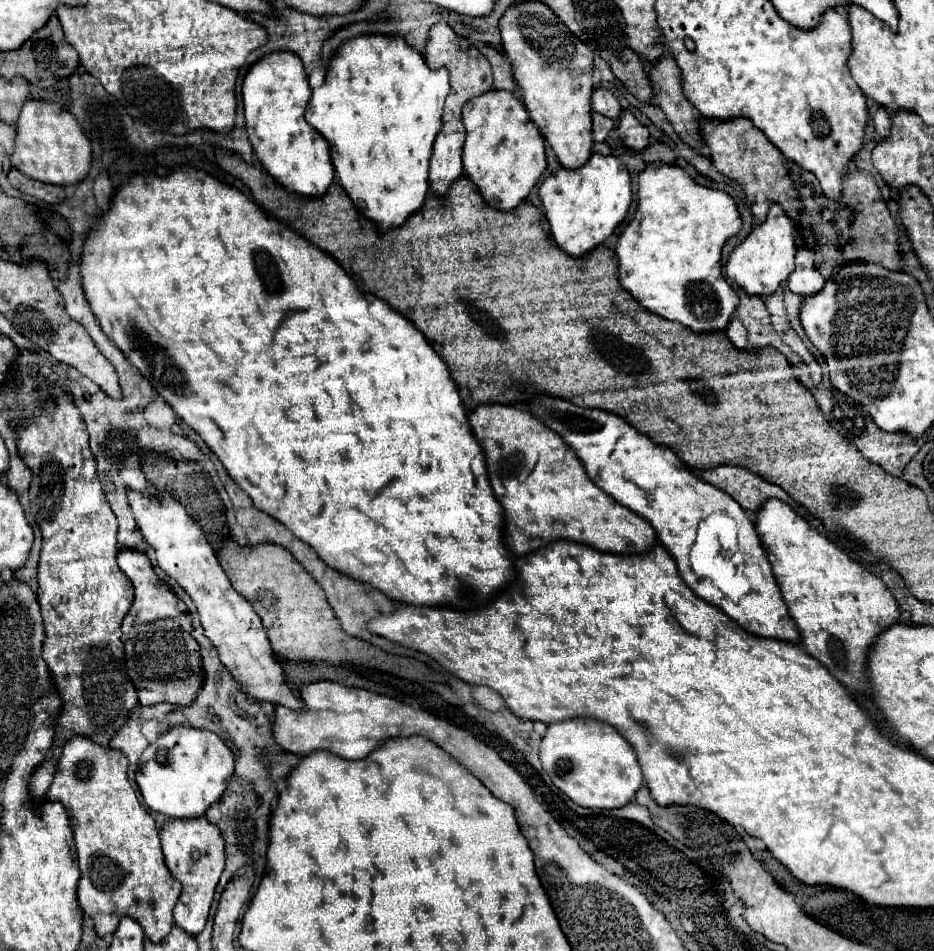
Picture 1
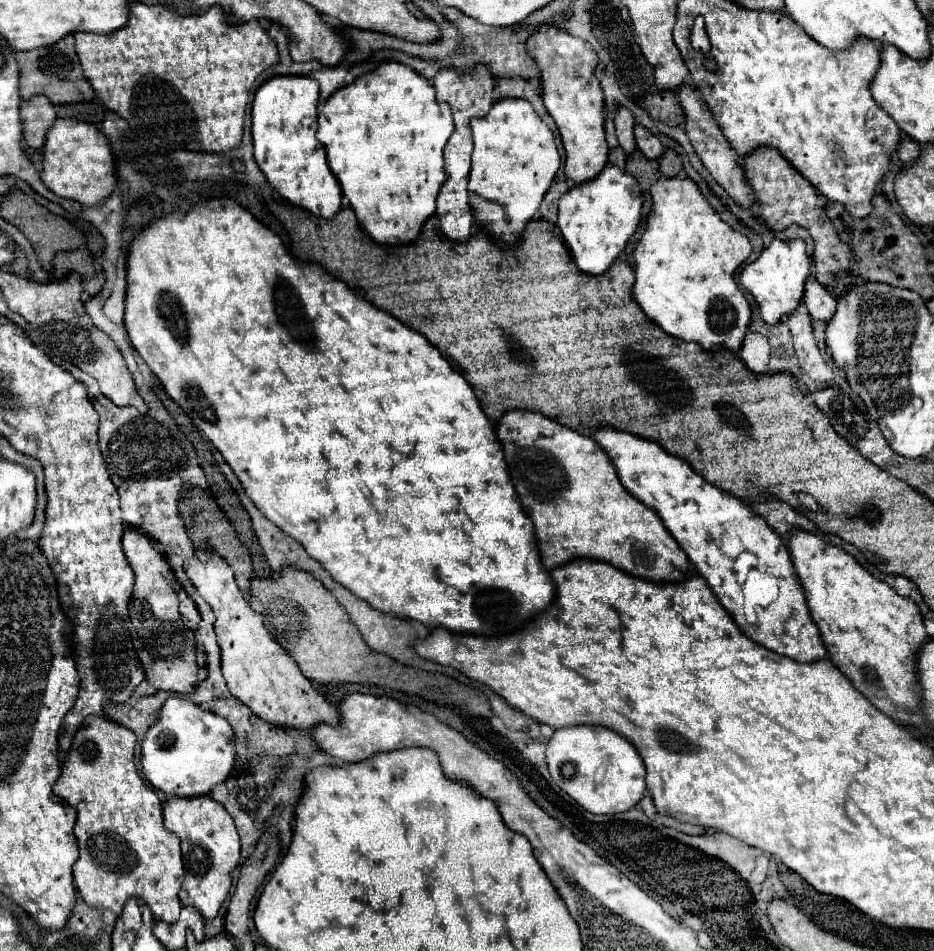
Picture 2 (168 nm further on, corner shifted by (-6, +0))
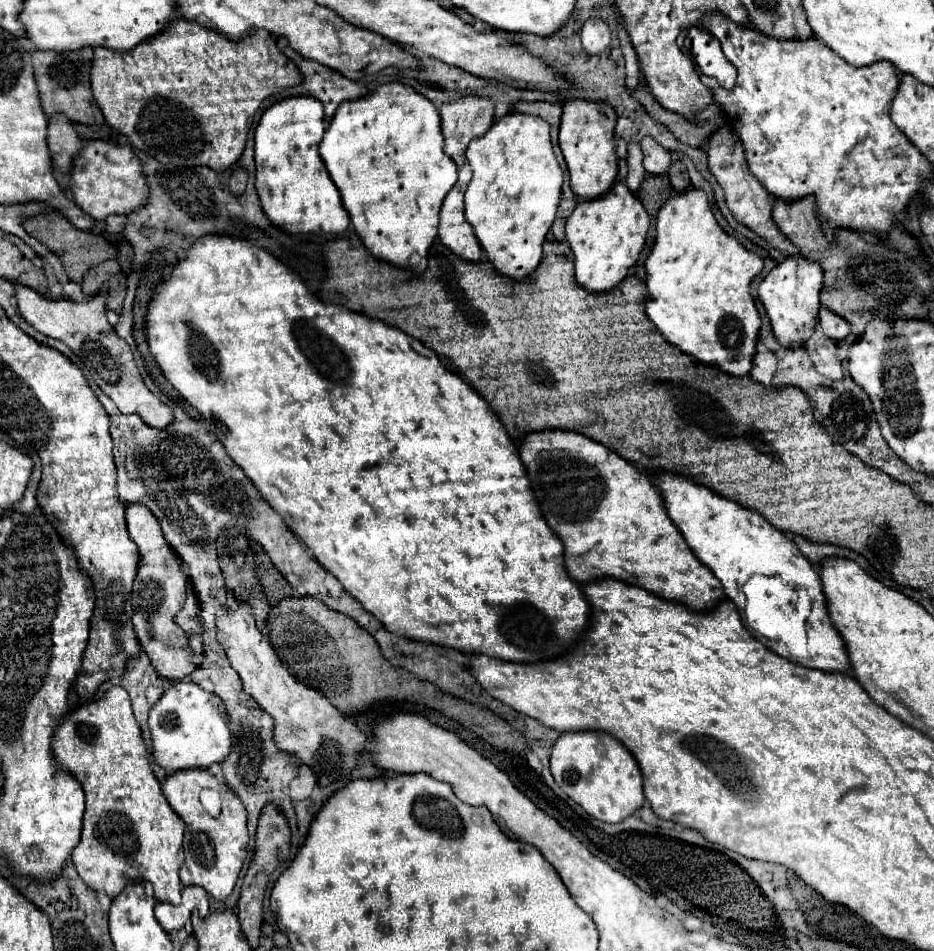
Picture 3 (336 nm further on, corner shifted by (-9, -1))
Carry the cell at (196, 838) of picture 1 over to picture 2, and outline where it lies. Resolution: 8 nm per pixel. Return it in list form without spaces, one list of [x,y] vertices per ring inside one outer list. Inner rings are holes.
[[[167,798],[165,828],[181,840],[185,880],[179,890],[183,906],[195,906],[199,914],[213,920],[229,896],[231,874],[239,862],[239,834],[235,830],[233,818],[227,810],[213,798],[193,798],[191,802],[179,802],[179,798]]]

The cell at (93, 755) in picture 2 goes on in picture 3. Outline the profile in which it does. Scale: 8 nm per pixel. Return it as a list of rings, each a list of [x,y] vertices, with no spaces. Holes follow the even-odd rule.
[[[116,685],[108,689],[100,699],[82,703],[74,711],[66,713],[64,719],[60,719],[54,727],[52,749],[62,769],[70,771],[82,783],[82,789],[86,793],[82,837],[72,851],[72,861],[86,885],[94,891],[106,891],[106,895],[114,899],[130,879],[146,879],[152,881],[158,901],[180,903],[182,883],[178,879],[178,869],[184,863],[184,821],[176,815],[168,799],[162,795],[160,783],[150,769],[148,749],[144,745],[138,721],[134,719],[126,689]]]

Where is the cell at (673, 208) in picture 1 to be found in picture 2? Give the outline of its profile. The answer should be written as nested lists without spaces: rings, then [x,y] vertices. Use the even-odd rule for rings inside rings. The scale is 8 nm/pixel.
[[[661,176],[651,186],[653,208],[649,212],[645,232],[635,246],[635,284],[633,298],[643,308],[649,320],[661,326],[667,334],[685,342],[697,342],[705,350],[729,348],[739,350],[747,324],[751,320],[751,308],[741,288],[735,282],[735,270],[751,254],[751,242],[745,234],[735,232],[719,212],[705,200],[697,184],[691,178],[665,178]]]

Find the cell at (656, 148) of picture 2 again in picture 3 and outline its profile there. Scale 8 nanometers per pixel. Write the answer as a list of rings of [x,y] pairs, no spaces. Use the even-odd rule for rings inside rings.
[[[644,137],[640,141],[640,147],[644,153],[644,169],[648,171],[648,175],[664,175],[672,161],[670,153],[650,137]]]

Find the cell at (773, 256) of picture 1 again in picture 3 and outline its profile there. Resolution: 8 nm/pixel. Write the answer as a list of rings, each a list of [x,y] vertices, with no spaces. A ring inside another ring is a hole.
[[[800,257],[784,259],[760,283],[758,297],[766,307],[766,313],[772,323],[772,331],[776,335],[776,341],[782,347],[802,347],[806,343],[806,339],[812,337],[814,327],[818,323],[822,287],[824,287],[824,281],[822,281],[820,265],[800,259]]]

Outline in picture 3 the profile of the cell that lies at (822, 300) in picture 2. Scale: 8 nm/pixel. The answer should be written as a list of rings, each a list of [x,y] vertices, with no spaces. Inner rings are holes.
[[[822,307],[822,311],[820,311],[820,327],[822,327],[824,335],[828,339],[832,339],[834,343],[844,341],[850,335],[850,325],[846,323],[846,319],[834,315],[826,307]]]

